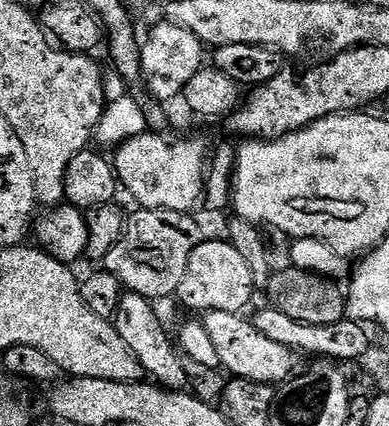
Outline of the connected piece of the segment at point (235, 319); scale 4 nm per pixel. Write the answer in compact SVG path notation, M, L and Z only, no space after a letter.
M208 311L201 320L204 329L208 331L212 339L212 344L215 345L221 366L227 372L230 370L229 374L236 379L247 379L271 385L281 385L287 382L295 374L296 352L284 345L276 345L274 341L268 341L262 333L256 330L249 318L242 318L246 317L241 314Z

